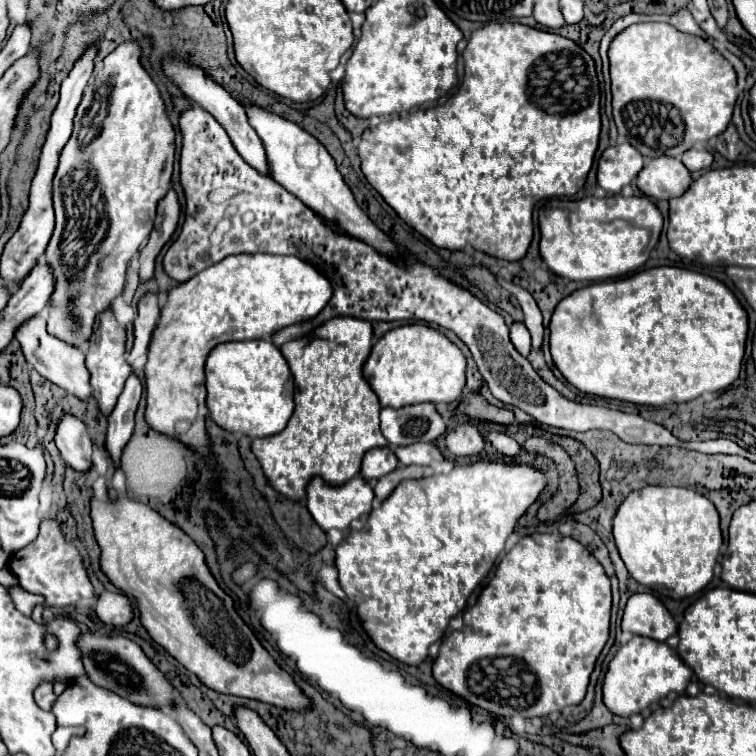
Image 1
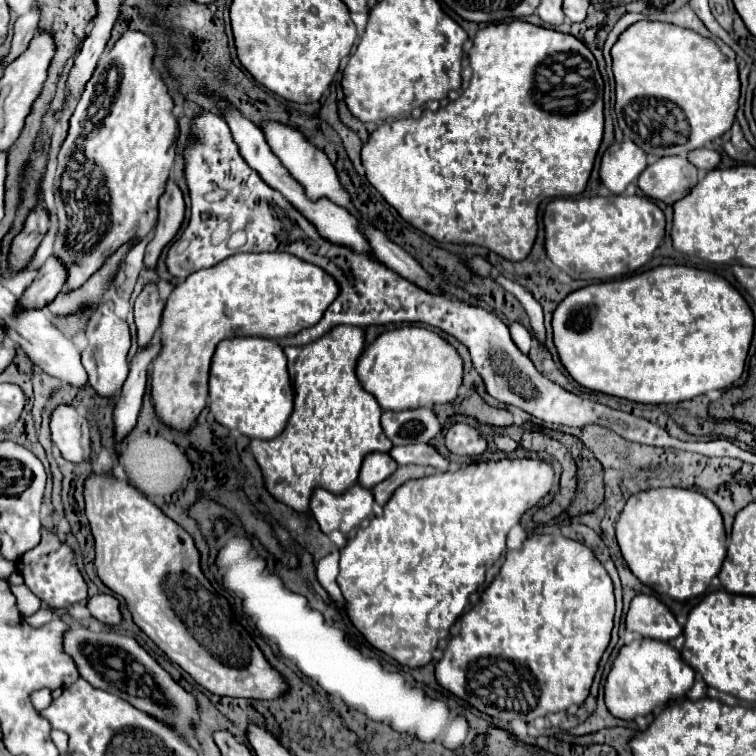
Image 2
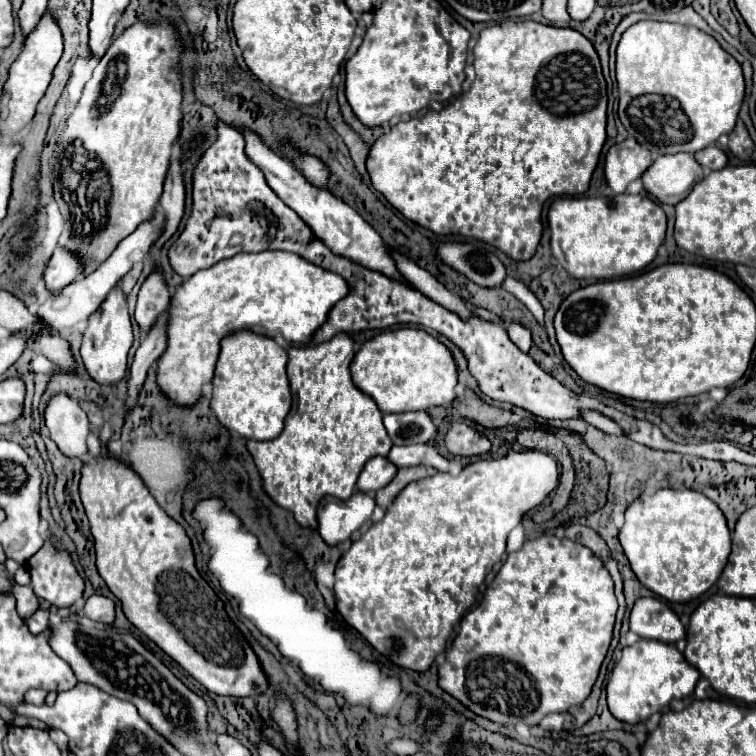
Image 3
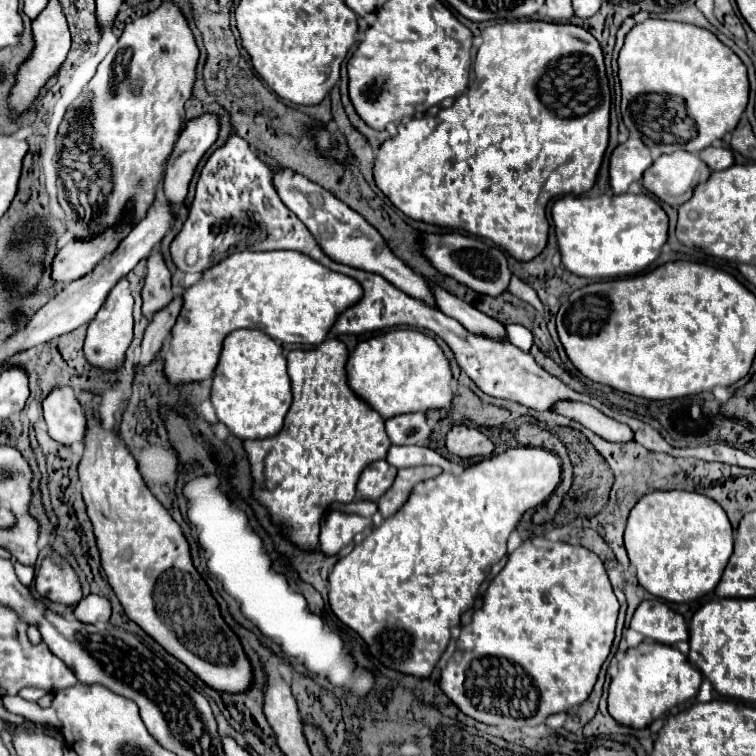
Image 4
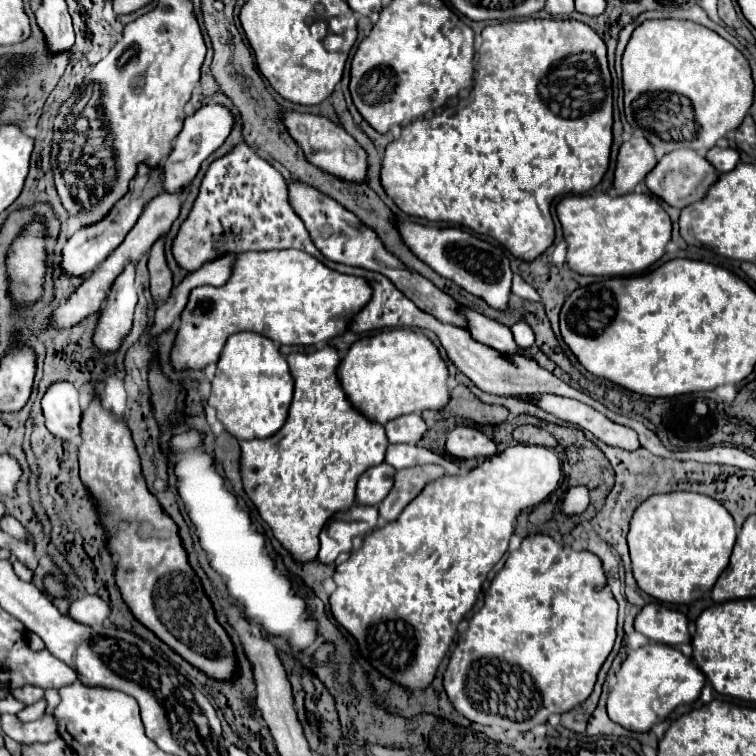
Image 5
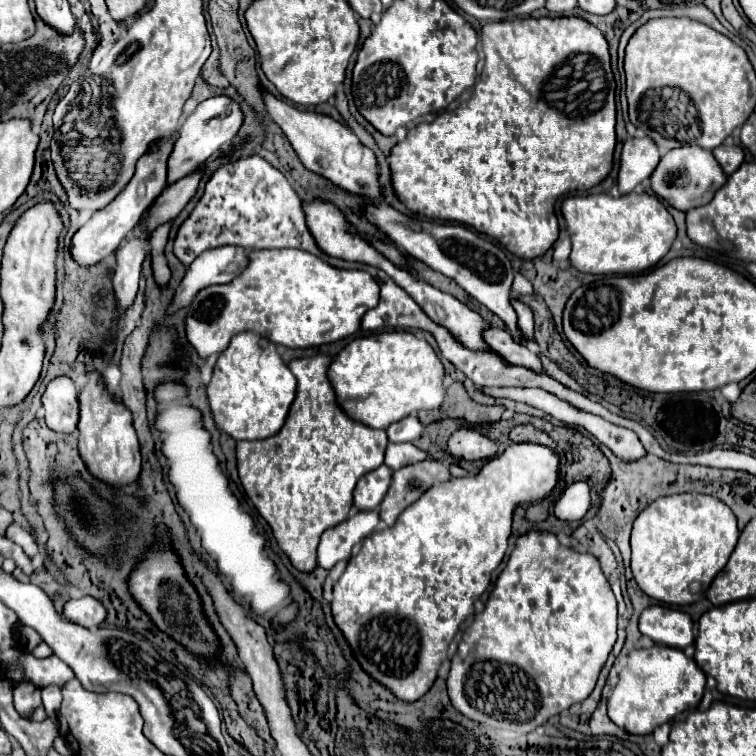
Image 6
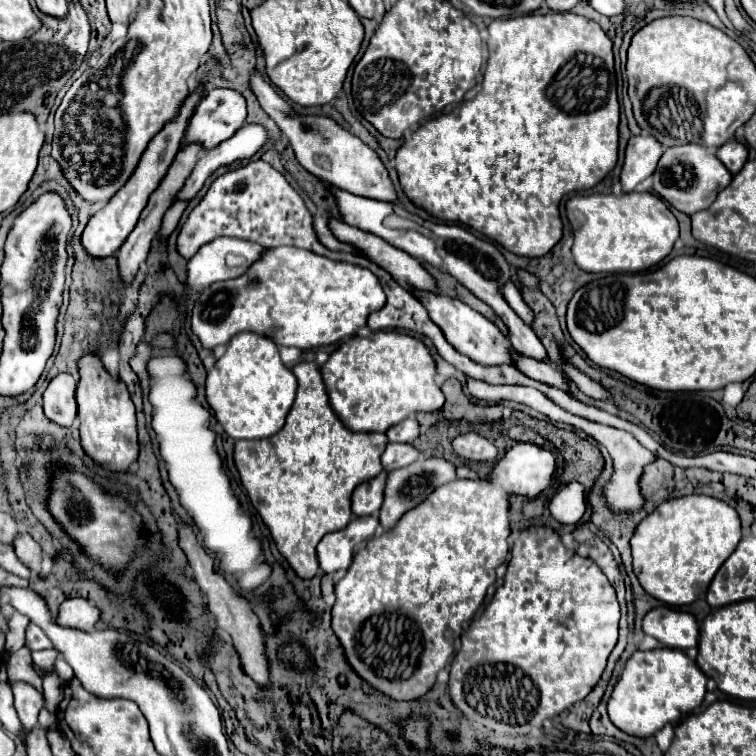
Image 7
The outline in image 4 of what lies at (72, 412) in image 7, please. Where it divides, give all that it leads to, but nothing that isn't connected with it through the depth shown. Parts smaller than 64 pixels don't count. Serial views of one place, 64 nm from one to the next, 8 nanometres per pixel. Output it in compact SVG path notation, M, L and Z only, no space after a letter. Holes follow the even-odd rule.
M70 386L54 388L44 400L44 420L50 438L70 448L82 448L86 436L86 414Z

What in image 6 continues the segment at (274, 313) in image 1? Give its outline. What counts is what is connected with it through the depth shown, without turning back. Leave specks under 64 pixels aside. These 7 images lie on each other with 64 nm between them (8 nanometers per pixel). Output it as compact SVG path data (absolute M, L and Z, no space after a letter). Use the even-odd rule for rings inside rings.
M258 250L250 254L248 268L236 280L222 286L202 288L194 296L188 316L186 316L186 338L188 344L200 358L210 358L226 350L230 338L238 332L256 332L274 344L288 348L310 348L328 342L342 340L360 328L360 318L364 312L378 304L378 284L368 272L360 270L338 270L320 258L304 250Z

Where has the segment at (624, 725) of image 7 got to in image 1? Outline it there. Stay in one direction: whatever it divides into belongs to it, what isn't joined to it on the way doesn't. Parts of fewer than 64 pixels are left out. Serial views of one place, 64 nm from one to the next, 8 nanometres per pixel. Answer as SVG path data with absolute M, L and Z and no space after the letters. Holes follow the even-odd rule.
M634 636L618 648L614 658L608 664L608 672L602 684L604 704L616 716L630 716L642 712L652 702L658 702L668 692L684 692L690 682L692 670L680 660L674 648L666 642L656 642L652 638Z

